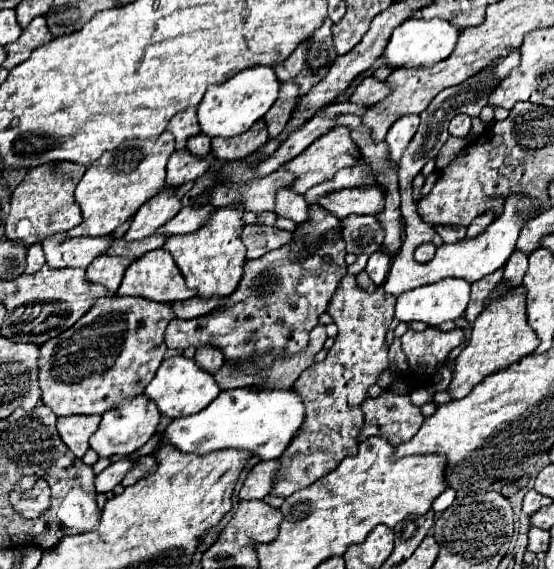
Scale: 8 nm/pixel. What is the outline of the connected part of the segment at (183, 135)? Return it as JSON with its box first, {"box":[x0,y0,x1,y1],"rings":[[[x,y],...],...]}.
{"box":[168,108,198,150],"rings":[[[188,108],[188,110],[182,110],[178,112],[170,124],[168,124],[168,132],[174,134],[176,138],[176,150],[182,150],[186,146],[186,140],[188,136],[192,134],[198,134],[198,118],[196,118],[196,108]]]}

